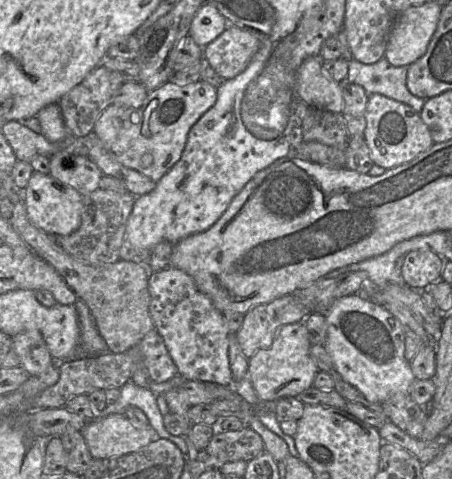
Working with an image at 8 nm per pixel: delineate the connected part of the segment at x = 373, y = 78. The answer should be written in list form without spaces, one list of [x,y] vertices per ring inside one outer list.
[[[384,57],[374,64],[348,61],[347,82],[360,85],[369,94],[380,94],[410,106],[419,113],[425,99],[412,95],[407,88],[408,67],[392,66]]]

